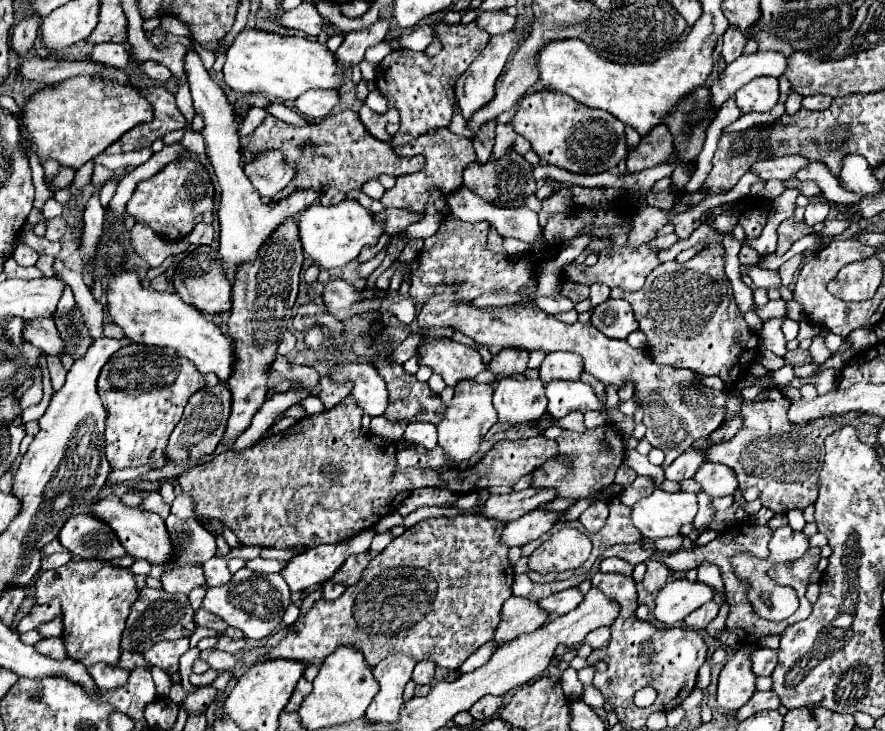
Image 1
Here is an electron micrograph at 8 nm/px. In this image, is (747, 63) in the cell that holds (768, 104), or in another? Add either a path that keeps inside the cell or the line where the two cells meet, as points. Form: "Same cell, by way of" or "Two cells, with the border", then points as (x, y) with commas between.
Two cells, with the border (735, 96), (735, 93), (744, 84), (747, 84), (754, 78), (769, 76), (779, 79)

